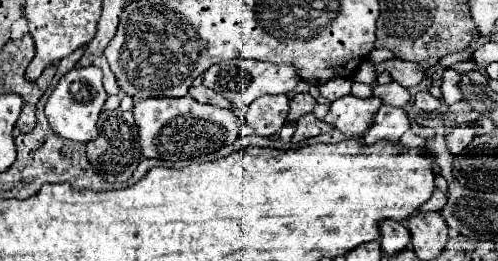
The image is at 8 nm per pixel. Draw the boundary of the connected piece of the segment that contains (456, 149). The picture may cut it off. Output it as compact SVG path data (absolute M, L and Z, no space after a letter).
M461 124L461 126L457 126L457 128L453 128L451 130L451 134L447 134L447 148L453 152L453 154L459 154L471 140L473 140L473 136L475 136L475 132L471 130L471 126L467 126L467 124Z

